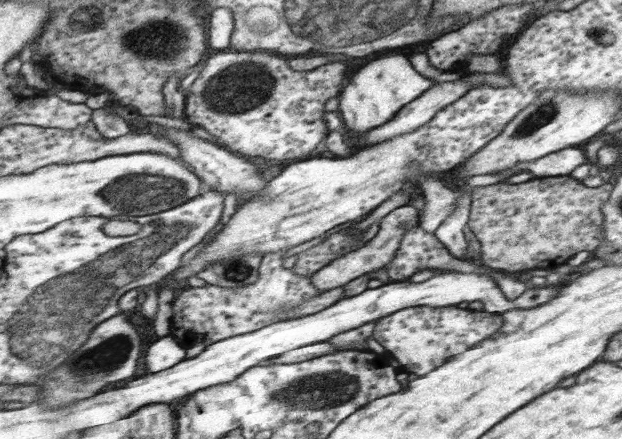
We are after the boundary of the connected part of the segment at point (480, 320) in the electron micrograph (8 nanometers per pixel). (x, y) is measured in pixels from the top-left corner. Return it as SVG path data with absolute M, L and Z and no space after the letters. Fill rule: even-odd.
M406 307L402 311L392 312L390 315L375 321L374 338L384 347L387 357L396 359L406 371L424 375L430 373L434 367L442 365L448 357L466 351L474 343L492 337L504 319L500 314L486 313L483 309L473 311L448 307Z

